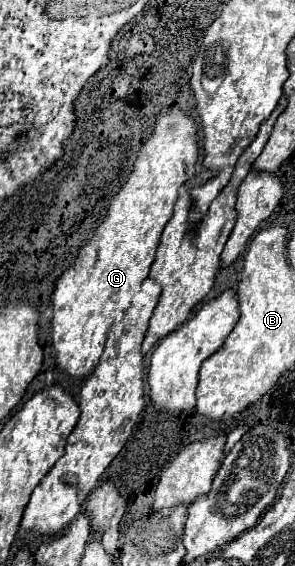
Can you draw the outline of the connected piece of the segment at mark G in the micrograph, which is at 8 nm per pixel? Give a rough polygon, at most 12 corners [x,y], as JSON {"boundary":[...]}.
{"boundary":[[186,111],[156,117],[52,293],[58,369],[90,375],[196,173]]}

